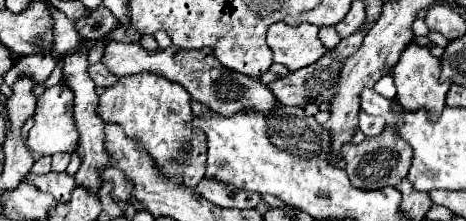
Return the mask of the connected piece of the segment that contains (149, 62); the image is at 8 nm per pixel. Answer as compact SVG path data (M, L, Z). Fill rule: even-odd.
M113 41L105 47L101 63L107 65L109 73L113 73L115 77L149 71L149 73L161 75L165 79L171 79L171 81L183 85L193 99L197 99L199 103L207 105L211 111L221 113L221 115L233 115L237 111L247 111L247 109L269 111L277 105L277 101L273 99L273 93L267 89L267 85L263 85L259 79L251 79L241 73L225 69L215 59L211 47L203 47L197 51L185 51L185 49L171 45L167 49L147 51L137 43L115 43ZM245 79L247 79L247 83L245 83ZM185 81L189 81L189 83L185 83Z

